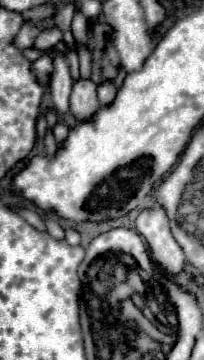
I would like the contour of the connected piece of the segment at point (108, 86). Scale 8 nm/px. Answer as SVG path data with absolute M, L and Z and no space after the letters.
M104 80L100 86L98 86L98 98L100 98L100 104L110 104L116 96L116 84L112 80Z

